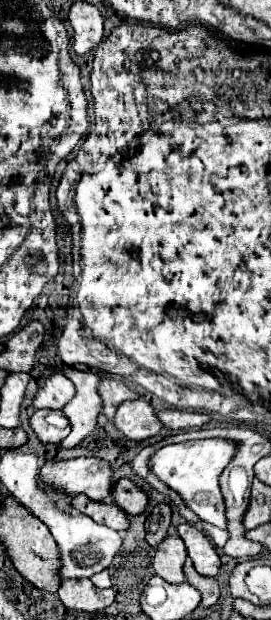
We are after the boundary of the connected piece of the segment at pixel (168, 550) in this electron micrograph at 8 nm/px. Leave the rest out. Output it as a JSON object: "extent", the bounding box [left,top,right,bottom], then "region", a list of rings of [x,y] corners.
{"extent":[152,534,186,584],"region":[[[170,534],[158,546],[152,566],[160,578],[164,578],[172,584],[180,584],[180,582],[186,582],[184,572],[182,572],[184,562],[186,562],[186,546],[182,544],[178,534]]]}

